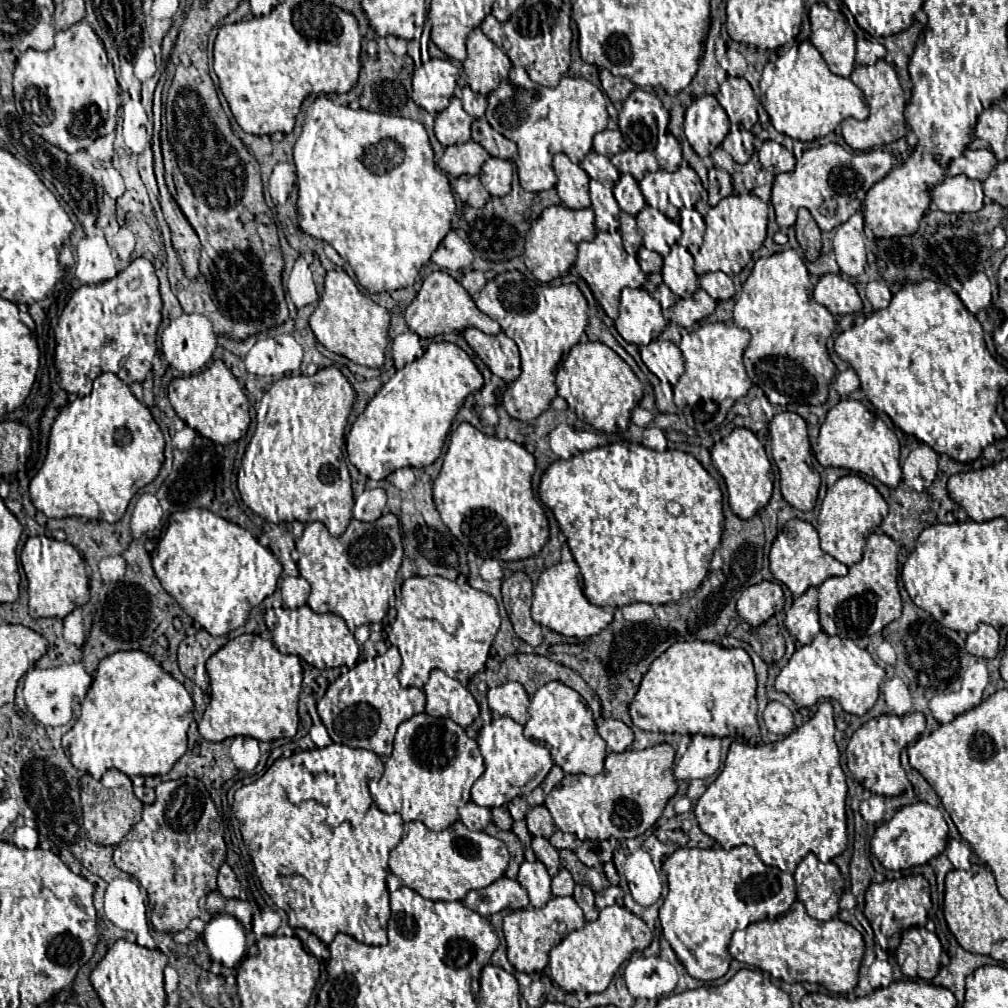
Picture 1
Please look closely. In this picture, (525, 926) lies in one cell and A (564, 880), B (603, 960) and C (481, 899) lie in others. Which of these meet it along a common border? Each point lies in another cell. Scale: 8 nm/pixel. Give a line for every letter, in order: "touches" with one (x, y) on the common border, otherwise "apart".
A: touches (562, 896)
B: touches (560, 941)
C: touches (520, 909)

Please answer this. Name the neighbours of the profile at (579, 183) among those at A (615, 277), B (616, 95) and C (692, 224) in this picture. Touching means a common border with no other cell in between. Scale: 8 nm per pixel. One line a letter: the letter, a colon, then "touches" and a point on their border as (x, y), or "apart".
A: apart
B: apart
C: apart

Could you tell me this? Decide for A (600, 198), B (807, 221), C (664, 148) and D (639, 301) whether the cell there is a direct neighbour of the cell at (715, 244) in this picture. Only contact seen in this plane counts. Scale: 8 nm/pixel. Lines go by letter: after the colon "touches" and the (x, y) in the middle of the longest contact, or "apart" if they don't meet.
A: apart
B: apart
C: apart
D: apart

